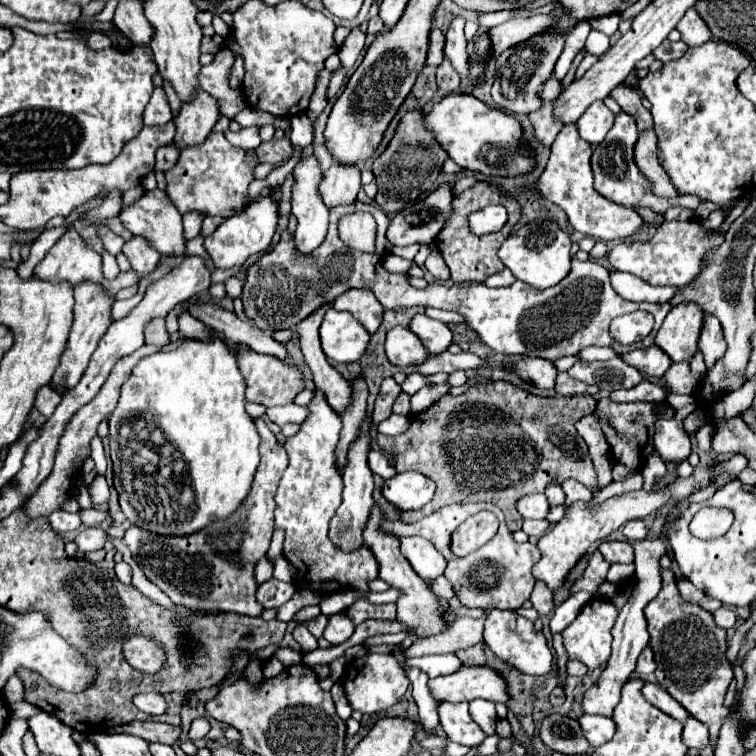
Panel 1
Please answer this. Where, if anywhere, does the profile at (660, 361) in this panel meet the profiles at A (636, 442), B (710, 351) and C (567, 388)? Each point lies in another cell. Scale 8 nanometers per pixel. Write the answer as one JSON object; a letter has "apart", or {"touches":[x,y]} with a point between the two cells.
{"A":"apart","B":"apart","C":"apart"}

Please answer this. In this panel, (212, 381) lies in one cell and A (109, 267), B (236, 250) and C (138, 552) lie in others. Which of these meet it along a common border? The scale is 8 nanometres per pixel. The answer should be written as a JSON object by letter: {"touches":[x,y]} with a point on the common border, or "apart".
{"A":"apart","B":"apart","C":{"touches":[216,519]}}

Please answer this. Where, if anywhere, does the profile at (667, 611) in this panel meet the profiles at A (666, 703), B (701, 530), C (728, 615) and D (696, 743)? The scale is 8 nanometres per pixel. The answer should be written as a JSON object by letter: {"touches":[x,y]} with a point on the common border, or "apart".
{"A":{"touches":[672,697]},"B":"apart","C":{"touches":[717,624]},"D":{"touches":[704,724]}}

